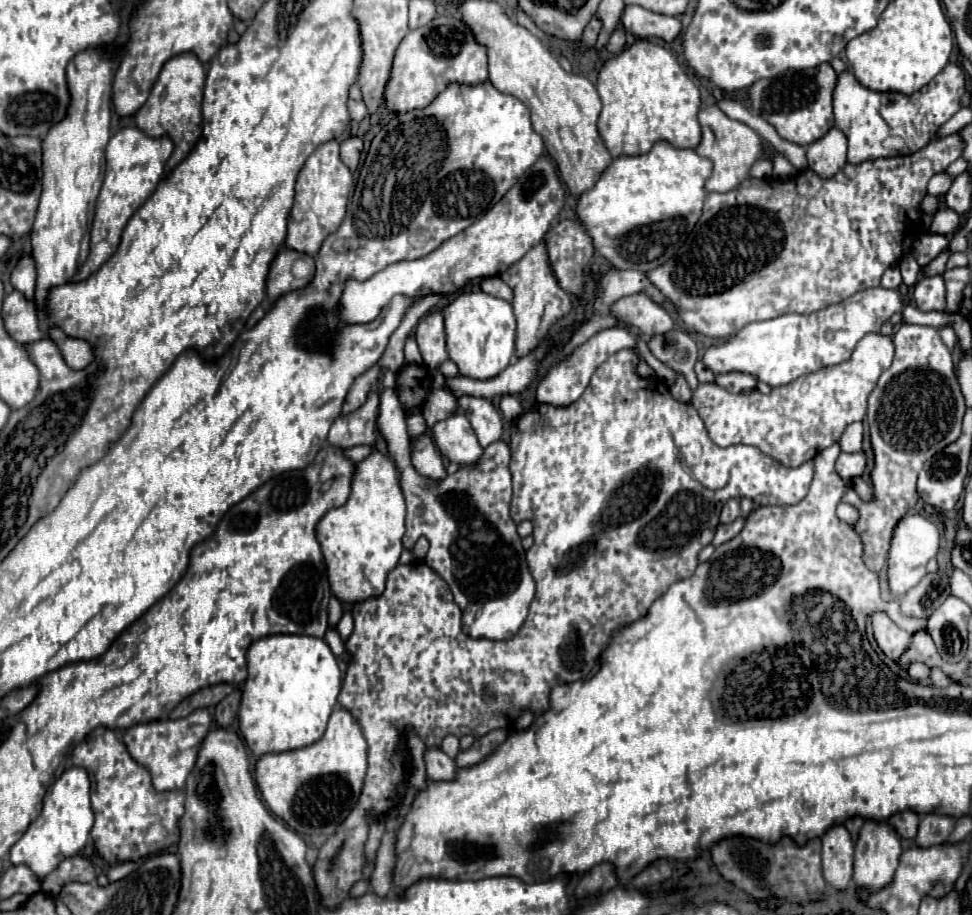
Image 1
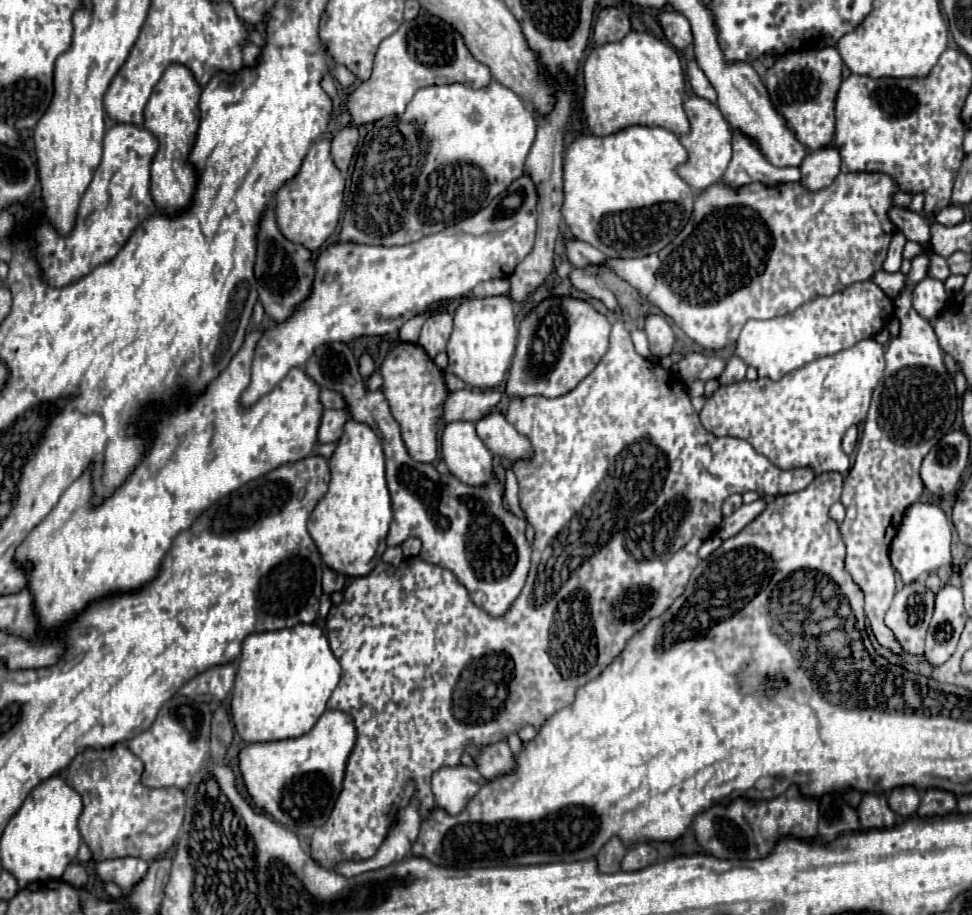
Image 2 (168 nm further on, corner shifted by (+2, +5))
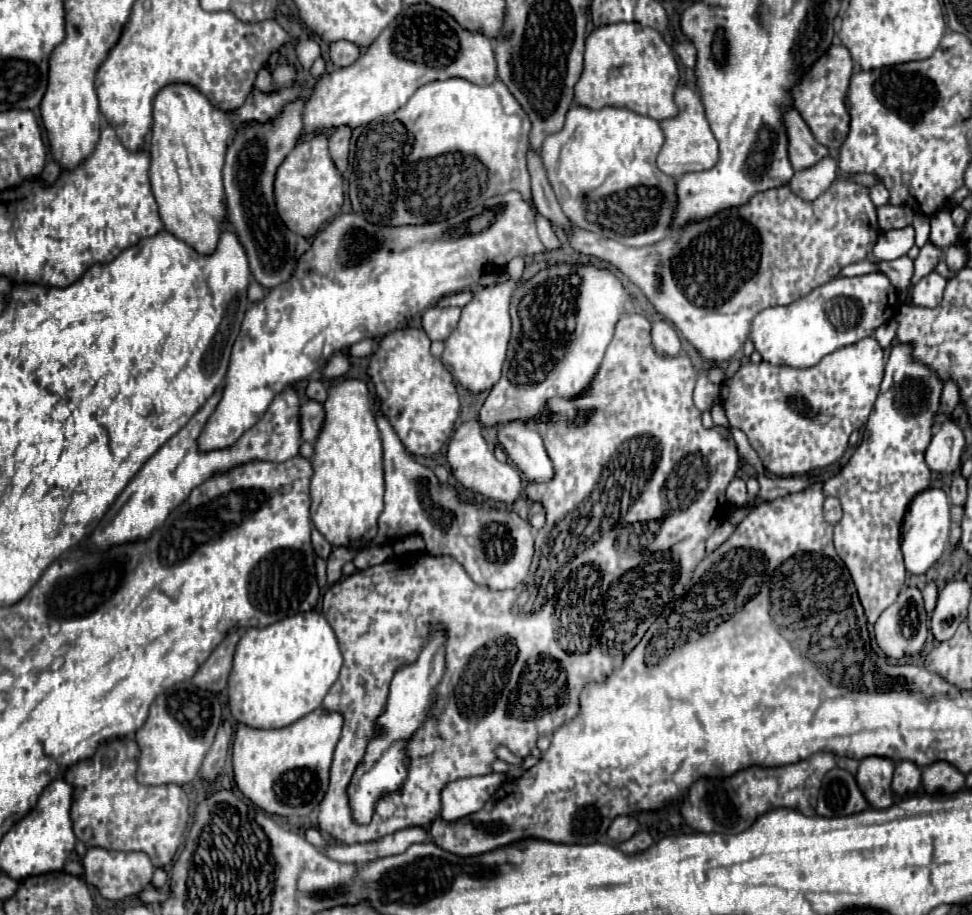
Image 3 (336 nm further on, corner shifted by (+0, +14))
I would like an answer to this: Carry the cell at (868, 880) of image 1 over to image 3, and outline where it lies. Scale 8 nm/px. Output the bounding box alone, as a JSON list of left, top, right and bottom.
[857,757,893,809]

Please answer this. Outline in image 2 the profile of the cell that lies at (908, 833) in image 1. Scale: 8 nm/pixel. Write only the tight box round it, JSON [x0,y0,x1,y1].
[887,786,921,818]

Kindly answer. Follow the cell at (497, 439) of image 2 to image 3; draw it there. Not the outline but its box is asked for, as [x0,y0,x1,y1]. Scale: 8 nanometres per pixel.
[497,421,553,481]

